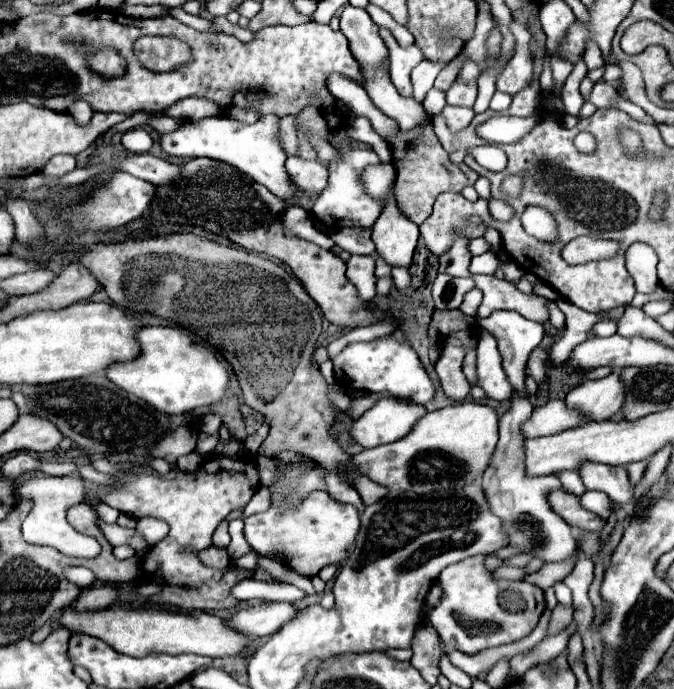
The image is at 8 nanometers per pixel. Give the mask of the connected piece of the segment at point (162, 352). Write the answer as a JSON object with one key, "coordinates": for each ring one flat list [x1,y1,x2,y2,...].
{"coordinates":[[152,326,138,334,142,354,126,364,112,364,106,376,122,390,146,400,164,414,186,414,196,408,212,406,226,394,230,374,218,354,200,342,194,342,178,328]]}

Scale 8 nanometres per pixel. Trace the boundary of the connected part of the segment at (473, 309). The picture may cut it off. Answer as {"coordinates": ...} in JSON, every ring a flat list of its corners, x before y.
{"coordinates":[[478,288,470,290,466,296,464,296,464,302,460,306,460,310,466,314,466,316,476,316,478,312,478,306,480,306,480,300,482,300,482,292]]}

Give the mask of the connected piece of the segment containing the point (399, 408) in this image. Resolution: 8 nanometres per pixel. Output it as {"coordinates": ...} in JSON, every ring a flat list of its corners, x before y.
{"coordinates":[[380,398,362,418,352,422,350,432,364,448,390,444,404,438,426,412,424,406,414,402]]}

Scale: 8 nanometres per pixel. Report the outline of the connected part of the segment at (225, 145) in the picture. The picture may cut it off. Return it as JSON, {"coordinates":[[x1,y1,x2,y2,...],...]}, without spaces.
{"coordinates":[[210,116,194,122,186,122,182,128,162,134,160,144,162,150,170,156,182,156,182,158,198,158,198,156,208,156,214,160,222,160,240,172,252,176,258,184,264,184,272,194,278,198,290,200,300,194,300,188,292,184,290,176,286,174,286,158,288,154,284,152,280,140,278,140,278,116,262,116,254,124,242,124,230,116]]}

